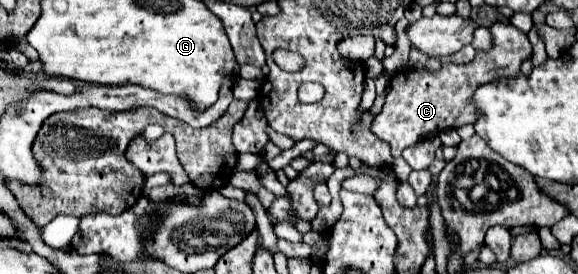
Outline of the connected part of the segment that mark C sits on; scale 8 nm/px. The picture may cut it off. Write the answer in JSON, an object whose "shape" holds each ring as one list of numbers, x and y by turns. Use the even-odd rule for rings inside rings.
{"shape":[[494,23,490,31,494,35,492,51,478,53,468,65,444,63,438,71,406,69,390,79,384,107,376,115,376,121,372,121,372,133,390,145,392,157,400,157,406,147,414,145,424,135,476,123,476,105,472,105,472,93,488,81,498,81,500,77,518,77,522,61,532,55,528,35,510,23]]}

